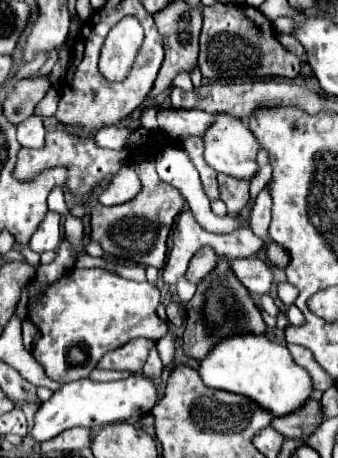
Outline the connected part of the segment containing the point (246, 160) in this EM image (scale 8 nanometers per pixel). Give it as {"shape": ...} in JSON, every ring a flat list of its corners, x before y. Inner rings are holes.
{"shape":[[216,115,214,127,210,127,210,131,206,131,204,135,204,147,206,147,204,151,206,163,218,173,230,175,234,179,244,179,244,181,252,181,252,177,258,173,256,153,260,149,260,143,242,121,230,119,230,115]]}

